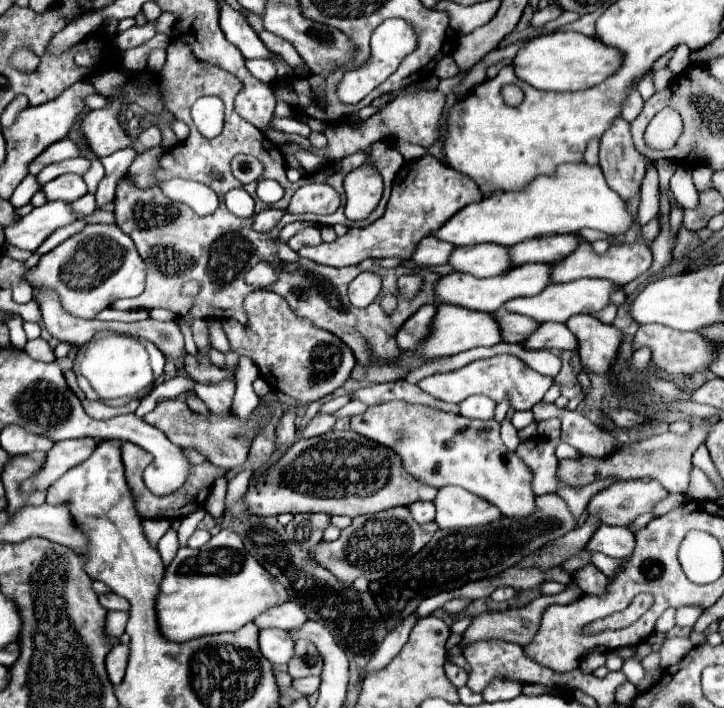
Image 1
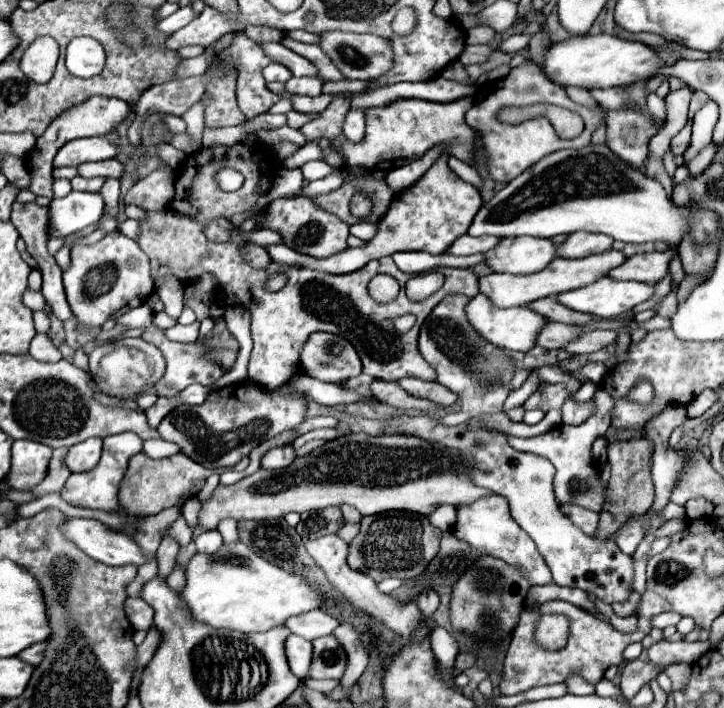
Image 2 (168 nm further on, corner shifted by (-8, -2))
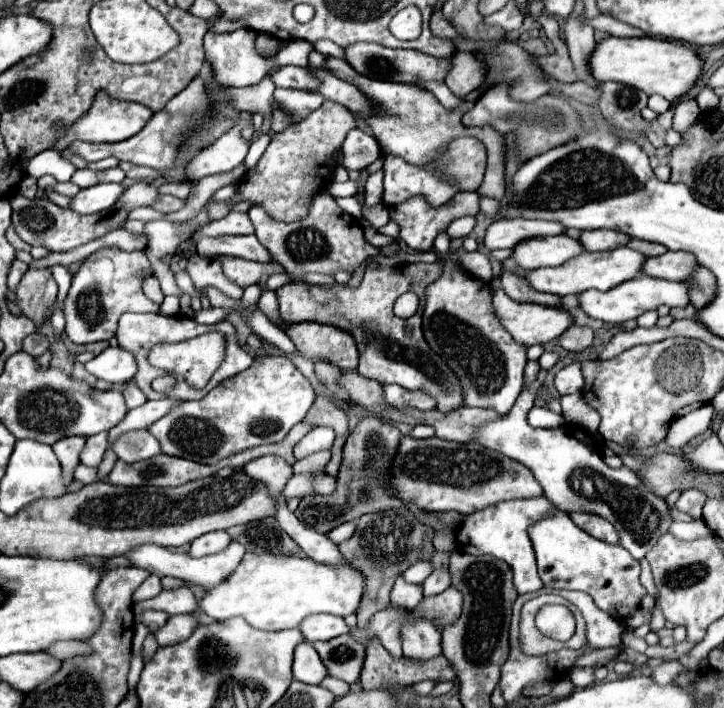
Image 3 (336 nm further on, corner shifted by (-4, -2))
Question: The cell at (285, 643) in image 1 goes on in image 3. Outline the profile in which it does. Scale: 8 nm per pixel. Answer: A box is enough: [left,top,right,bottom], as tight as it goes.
[292,643,328,685]

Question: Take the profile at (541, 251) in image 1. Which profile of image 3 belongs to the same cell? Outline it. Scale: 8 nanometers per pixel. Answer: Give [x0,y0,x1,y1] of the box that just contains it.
[580,229,632,251]

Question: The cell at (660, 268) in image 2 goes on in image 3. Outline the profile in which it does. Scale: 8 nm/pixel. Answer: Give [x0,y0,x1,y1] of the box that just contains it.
[644,251,700,281]

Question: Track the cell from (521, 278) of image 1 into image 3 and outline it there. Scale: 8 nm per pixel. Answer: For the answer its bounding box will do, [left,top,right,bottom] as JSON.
[526,247,646,295]

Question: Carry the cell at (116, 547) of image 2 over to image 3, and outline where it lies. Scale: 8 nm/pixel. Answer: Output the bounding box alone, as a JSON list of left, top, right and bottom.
[126,541,246,591]

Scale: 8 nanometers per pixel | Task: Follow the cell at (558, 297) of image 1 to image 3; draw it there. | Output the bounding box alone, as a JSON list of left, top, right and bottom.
[580,275,690,323]

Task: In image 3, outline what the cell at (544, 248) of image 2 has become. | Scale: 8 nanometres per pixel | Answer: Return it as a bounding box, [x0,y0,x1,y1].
[514,235,584,269]

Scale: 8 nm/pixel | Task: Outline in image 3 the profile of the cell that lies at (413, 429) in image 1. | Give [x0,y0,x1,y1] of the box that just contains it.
[530,513,646,623]

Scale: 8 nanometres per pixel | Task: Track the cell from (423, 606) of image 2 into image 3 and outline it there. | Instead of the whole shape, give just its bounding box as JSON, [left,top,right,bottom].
[424,567,452,597]

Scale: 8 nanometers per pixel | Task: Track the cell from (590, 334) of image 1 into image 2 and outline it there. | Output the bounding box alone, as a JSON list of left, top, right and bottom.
[528,297,594,325]

